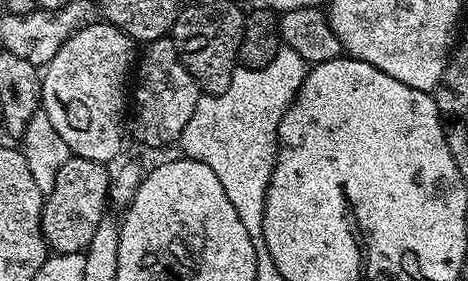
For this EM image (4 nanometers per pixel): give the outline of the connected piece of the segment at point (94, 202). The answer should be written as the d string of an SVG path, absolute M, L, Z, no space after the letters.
M70 156L67 164L59 168L59 176L55 178L55 188L45 199L45 207L41 213L41 231L45 234L45 245L50 251L58 254L82 253L86 246L91 244L91 236L95 236L95 228L99 228L102 218L106 217L107 199L109 198L109 186L111 170L104 162L95 160L83 160L76 156Z

